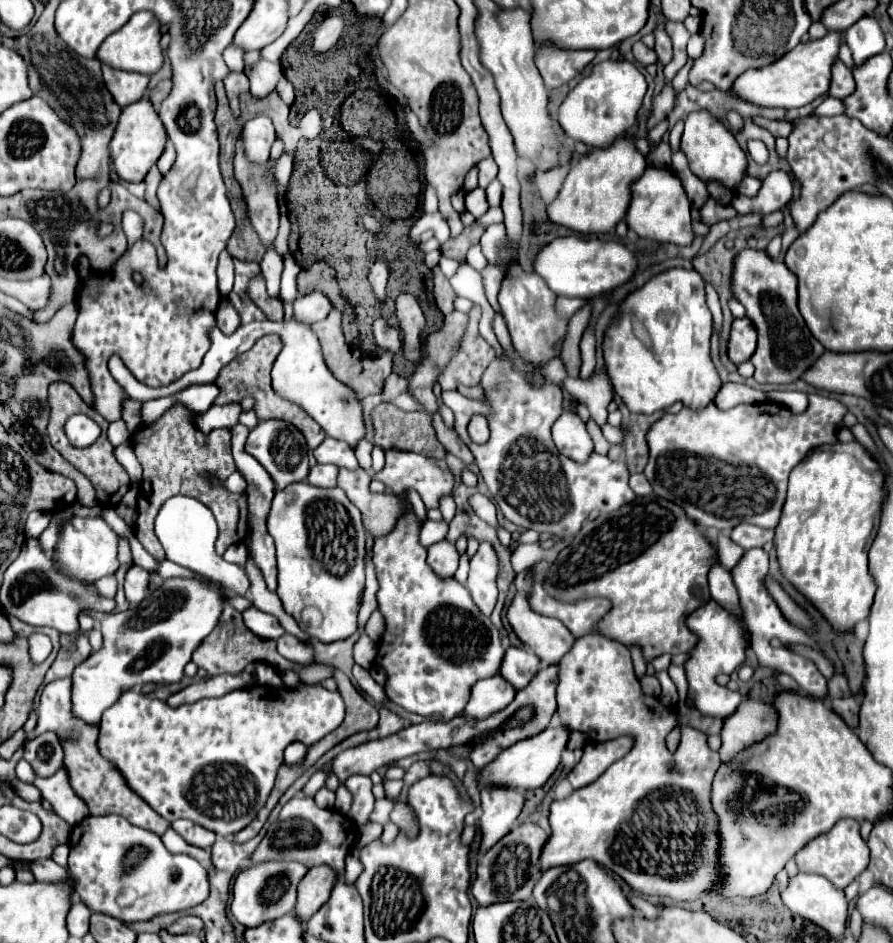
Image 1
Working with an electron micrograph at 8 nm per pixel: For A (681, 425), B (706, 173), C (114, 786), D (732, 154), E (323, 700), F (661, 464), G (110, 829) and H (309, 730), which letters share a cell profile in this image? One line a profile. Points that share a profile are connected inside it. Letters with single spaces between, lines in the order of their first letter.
A F
B D
C
E H
G

